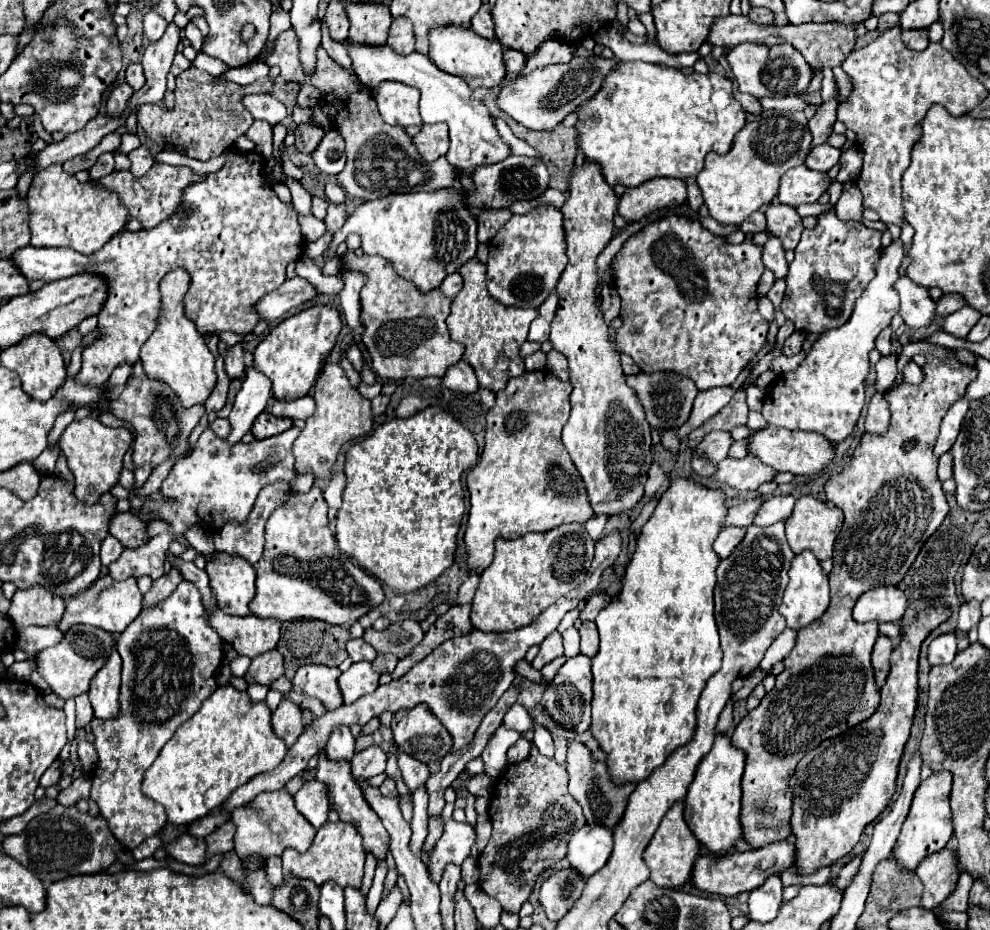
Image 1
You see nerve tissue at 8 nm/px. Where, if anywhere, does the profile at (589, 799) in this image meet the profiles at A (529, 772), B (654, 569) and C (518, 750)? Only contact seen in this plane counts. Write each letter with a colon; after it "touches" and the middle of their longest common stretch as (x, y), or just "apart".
A: touches (573, 796)
B: touches (616, 783)
C: apart

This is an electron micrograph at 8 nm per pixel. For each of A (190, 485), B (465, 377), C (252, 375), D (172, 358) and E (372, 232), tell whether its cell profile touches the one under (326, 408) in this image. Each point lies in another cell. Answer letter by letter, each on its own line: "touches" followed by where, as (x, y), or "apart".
A: touches (293, 452)
B: apart
C: apart
D: apart
E: apart

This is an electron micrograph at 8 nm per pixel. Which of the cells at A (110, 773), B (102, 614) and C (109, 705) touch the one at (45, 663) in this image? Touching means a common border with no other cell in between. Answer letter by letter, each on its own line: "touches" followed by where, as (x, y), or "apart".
A: touches (117, 642)
B: touches (92, 625)
C: touches (99, 670)

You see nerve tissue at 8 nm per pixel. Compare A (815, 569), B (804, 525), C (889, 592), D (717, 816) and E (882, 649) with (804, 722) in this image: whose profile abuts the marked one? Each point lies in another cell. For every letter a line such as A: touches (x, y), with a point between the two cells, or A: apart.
A: touches (825, 610)
B: touches (841, 526)
C: touches (859, 597)
D: touches (740, 781)
E: touches (872, 665)

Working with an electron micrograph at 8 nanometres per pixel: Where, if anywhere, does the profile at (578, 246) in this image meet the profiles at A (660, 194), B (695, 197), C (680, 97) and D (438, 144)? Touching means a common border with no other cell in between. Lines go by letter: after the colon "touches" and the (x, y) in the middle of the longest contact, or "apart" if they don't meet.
A: touches (617, 204)
B: apart
C: touches (600, 172)
D: apart

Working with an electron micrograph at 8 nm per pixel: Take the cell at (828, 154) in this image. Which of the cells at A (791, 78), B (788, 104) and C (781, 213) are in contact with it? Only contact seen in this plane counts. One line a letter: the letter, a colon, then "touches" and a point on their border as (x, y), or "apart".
A: apart
B: apart
C: apart

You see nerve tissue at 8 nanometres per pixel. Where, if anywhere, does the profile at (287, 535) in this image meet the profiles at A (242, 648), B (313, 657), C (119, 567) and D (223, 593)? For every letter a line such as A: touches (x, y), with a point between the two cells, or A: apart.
A: touches (266, 617)
B: touches (315, 619)
C: apart
D: touches (255, 589)

